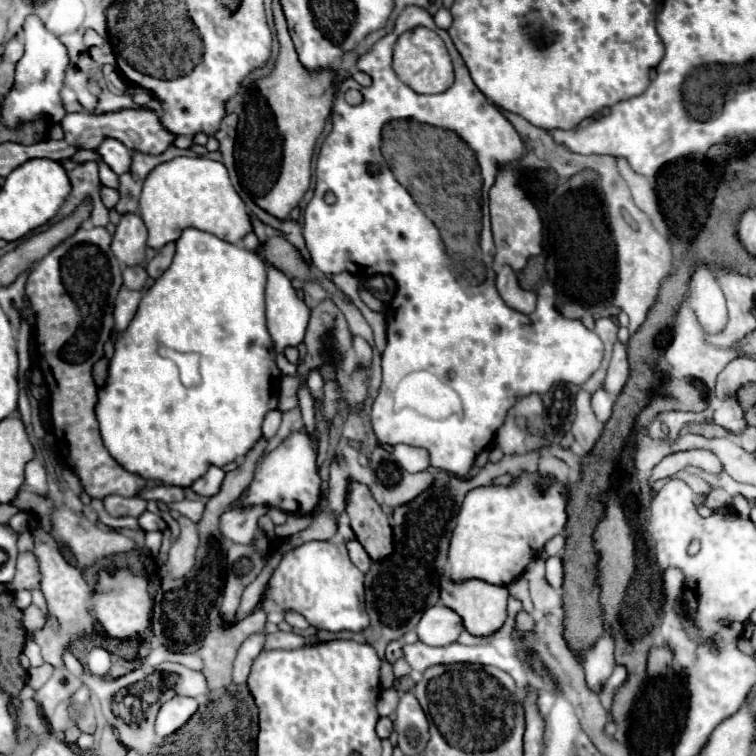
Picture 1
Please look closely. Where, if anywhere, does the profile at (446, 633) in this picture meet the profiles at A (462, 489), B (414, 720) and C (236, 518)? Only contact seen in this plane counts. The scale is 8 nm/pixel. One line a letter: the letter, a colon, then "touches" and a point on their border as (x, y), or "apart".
A: touches (423, 613)
B: apart
C: apart

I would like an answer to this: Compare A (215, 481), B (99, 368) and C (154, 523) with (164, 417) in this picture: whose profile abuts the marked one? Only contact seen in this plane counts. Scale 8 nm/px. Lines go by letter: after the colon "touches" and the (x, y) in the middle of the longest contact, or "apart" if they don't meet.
A: touches (205, 473)
B: touches (106, 376)
C: apart

